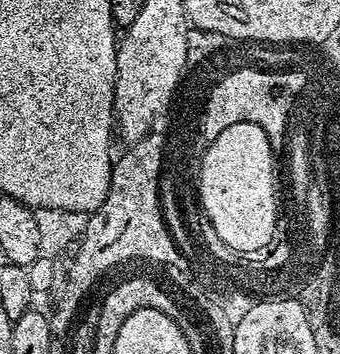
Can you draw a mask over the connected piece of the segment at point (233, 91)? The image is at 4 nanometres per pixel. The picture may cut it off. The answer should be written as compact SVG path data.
M244 71L224 80L216 88L208 105L207 133L215 135L230 129L230 125L253 123L267 133L269 139L280 140L284 128L284 115L288 111L293 92L300 88L300 75L263 75L255 71Z

